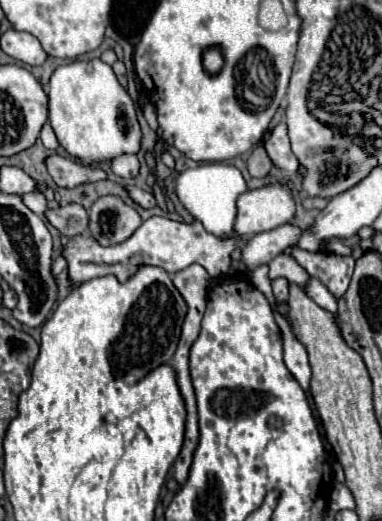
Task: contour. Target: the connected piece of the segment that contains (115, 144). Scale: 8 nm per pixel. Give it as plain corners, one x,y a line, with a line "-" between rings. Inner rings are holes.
101,59
89,61
71,61
67,65
59,65
49,81
49,123
59,139
59,143
73,157
83,163
93,161
109,161
121,153
137,153
141,141
141,129
137,123
137,115
133,109
133,101
129,93
119,85
113,69

